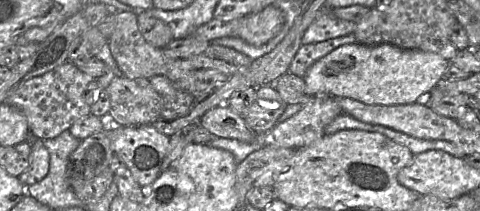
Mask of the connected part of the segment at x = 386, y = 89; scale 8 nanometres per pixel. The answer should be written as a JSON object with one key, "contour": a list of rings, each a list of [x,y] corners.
{"contour":[[[359,43],[339,46],[316,61],[303,77],[306,92],[352,98],[366,104],[400,105],[421,101],[442,80],[450,65],[440,55],[403,49],[391,44],[366,46]]]}

